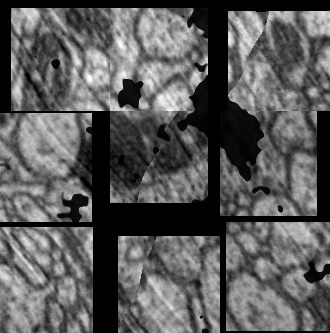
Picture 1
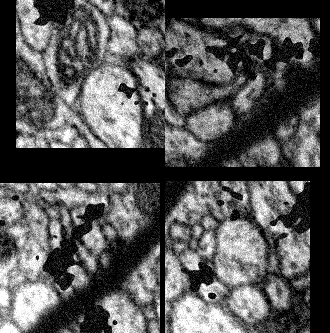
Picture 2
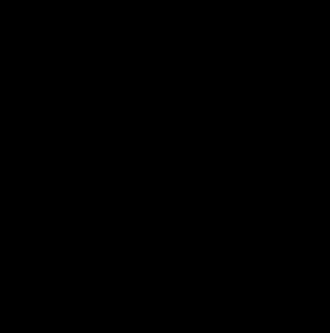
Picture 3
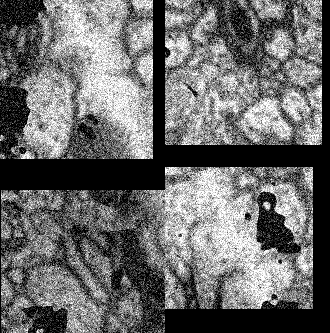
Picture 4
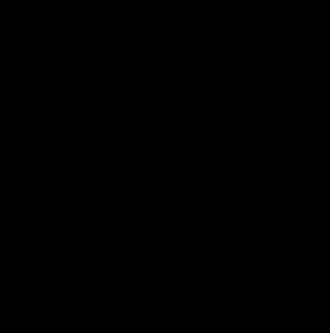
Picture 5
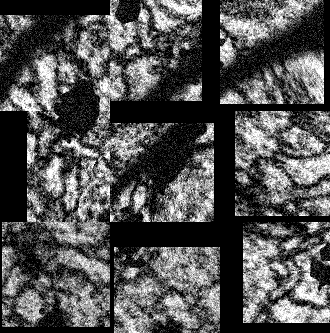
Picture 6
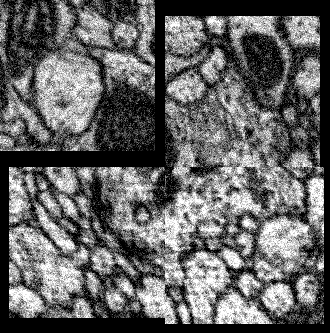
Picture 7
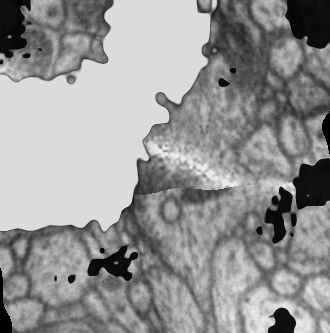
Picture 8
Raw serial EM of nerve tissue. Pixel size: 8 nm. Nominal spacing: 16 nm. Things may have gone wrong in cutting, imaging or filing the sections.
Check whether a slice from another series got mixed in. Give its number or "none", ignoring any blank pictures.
6

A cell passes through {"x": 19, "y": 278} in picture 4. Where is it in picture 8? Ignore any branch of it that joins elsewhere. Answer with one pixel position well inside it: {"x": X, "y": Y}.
{"x": 21, "y": 243}

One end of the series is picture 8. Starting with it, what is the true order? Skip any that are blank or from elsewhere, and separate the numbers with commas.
8, 4, 2, 1, 7

